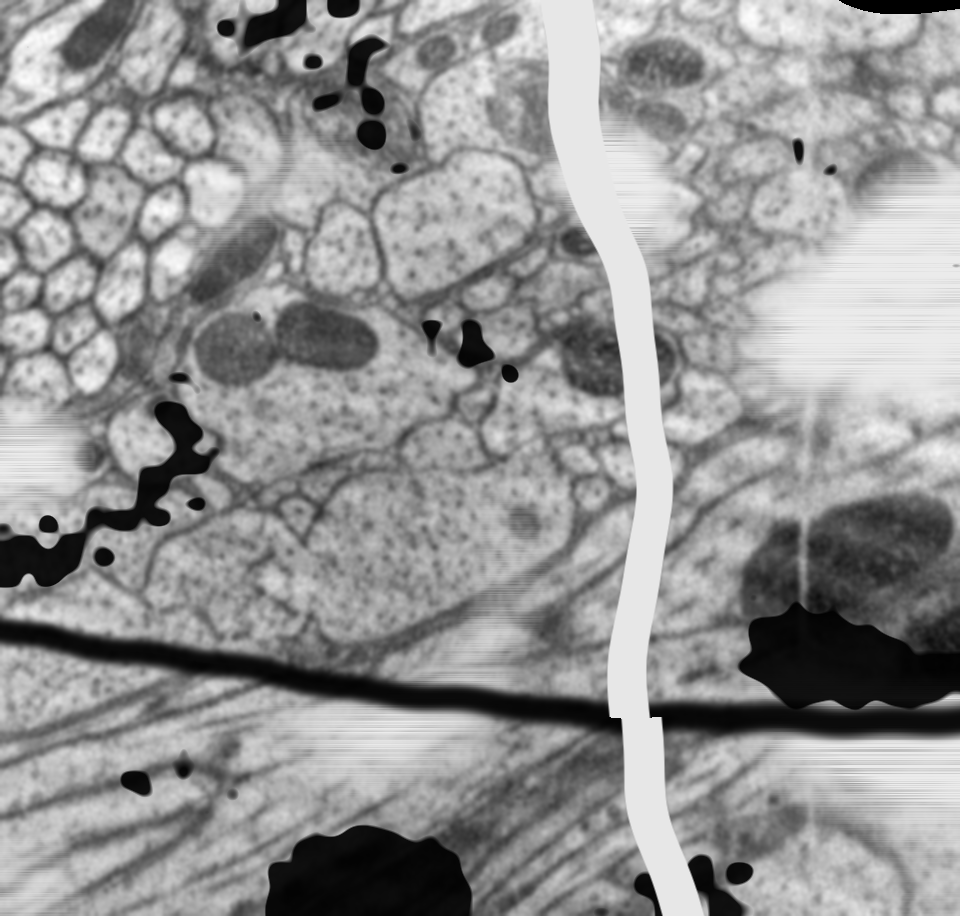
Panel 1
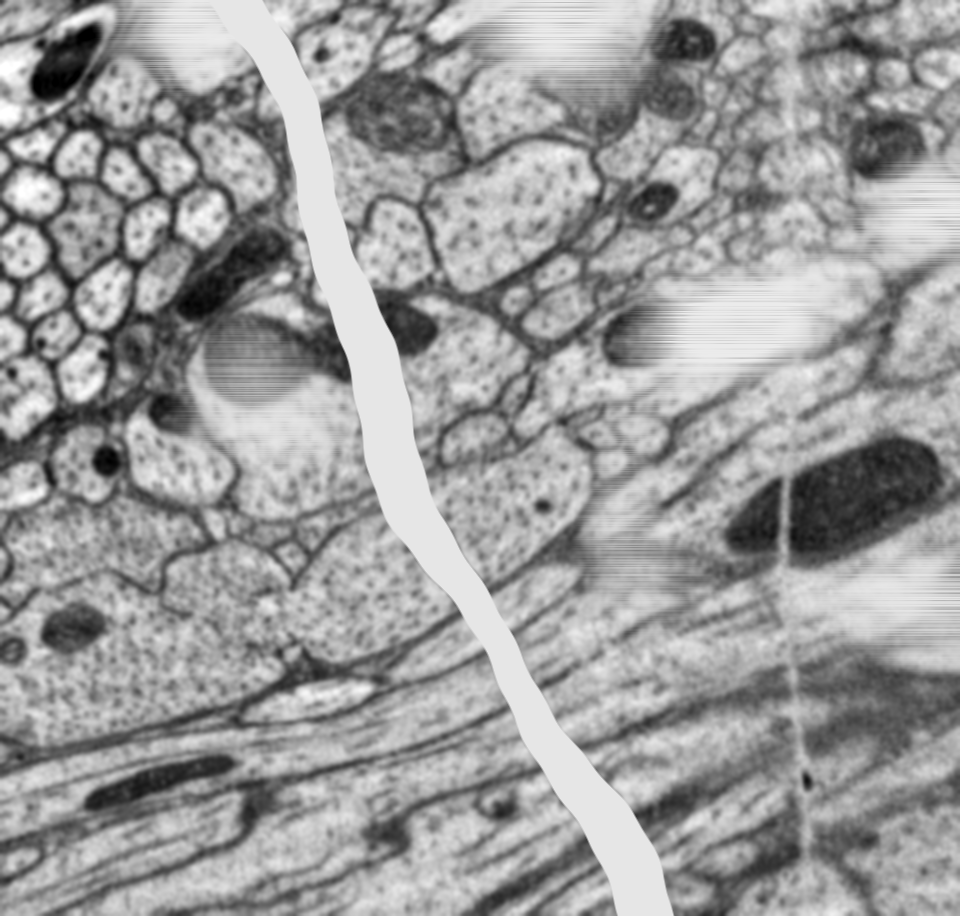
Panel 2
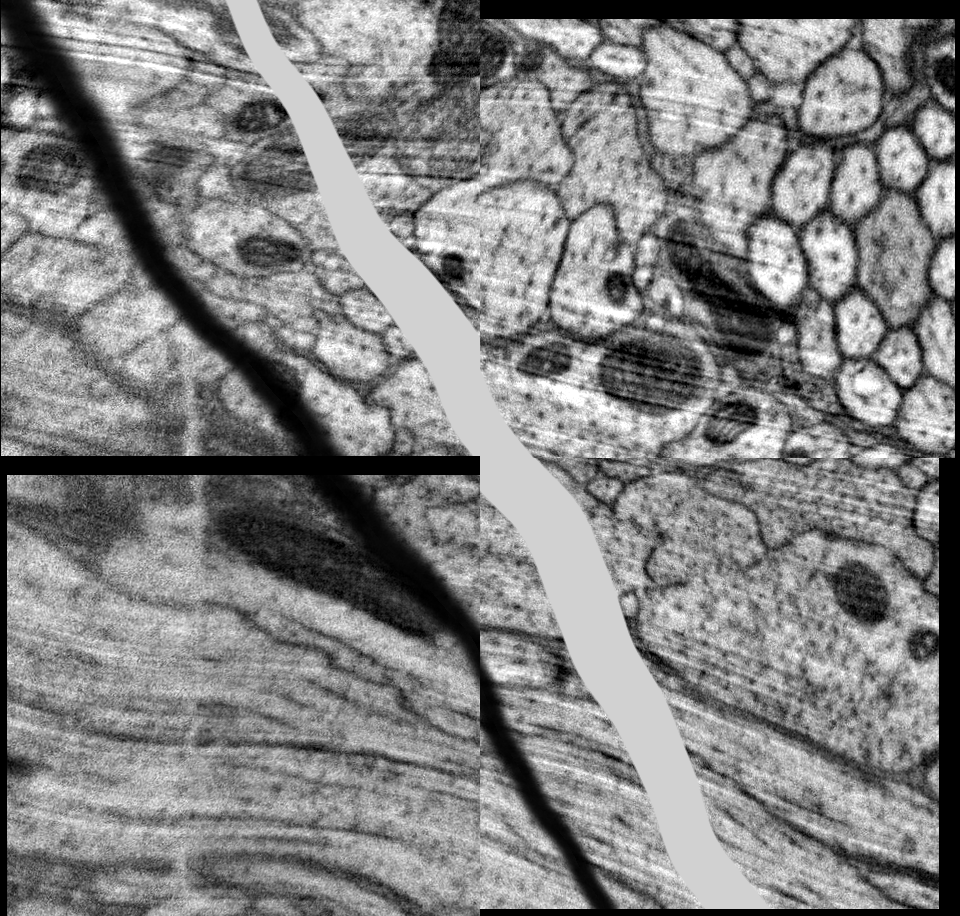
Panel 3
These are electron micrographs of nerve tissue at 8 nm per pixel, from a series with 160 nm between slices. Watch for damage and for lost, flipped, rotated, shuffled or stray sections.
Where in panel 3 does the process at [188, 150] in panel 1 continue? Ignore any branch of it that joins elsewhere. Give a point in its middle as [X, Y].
[800, 188]

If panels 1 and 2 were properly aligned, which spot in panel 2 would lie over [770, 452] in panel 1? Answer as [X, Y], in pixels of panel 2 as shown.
[755, 412]

